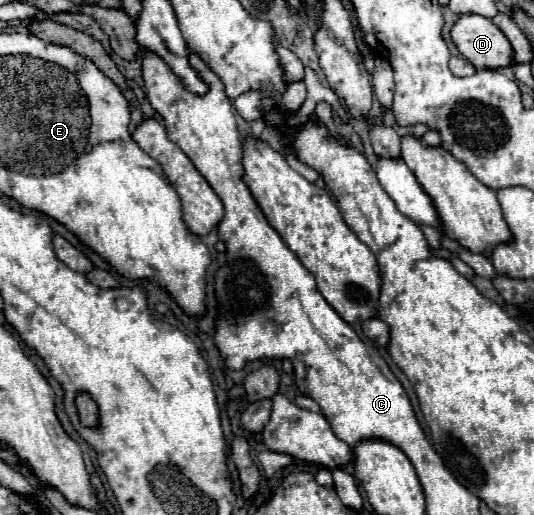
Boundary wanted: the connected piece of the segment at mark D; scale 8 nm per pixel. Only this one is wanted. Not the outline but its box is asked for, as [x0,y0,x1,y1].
[452,16,514,70]

